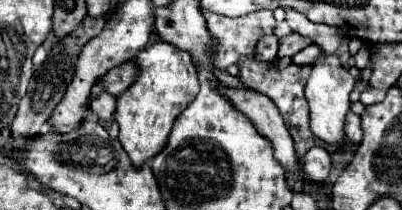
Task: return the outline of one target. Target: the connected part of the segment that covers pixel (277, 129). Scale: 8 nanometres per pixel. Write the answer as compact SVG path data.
M220 85L218 89L238 111L242 111L244 115L248 115L252 119L256 129L266 139L272 141L278 163L288 171L298 171L300 163L298 163L298 157L294 151L292 137L286 129L282 115L278 115L278 109L274 107L274 103L270 103L270 97L266 97L254 89L244 89L244 87Z

